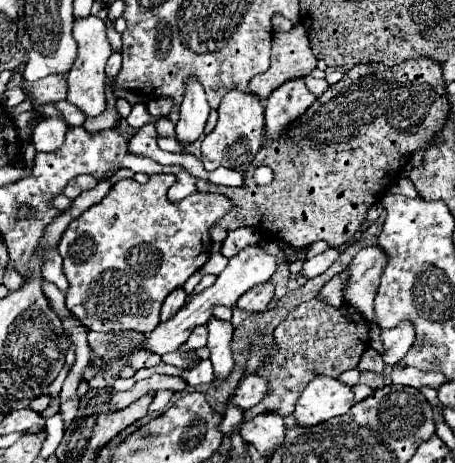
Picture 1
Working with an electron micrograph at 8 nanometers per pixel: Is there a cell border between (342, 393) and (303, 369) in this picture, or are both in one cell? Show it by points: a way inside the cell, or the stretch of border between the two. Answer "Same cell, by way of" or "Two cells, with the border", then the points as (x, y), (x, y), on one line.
Two cells, with the border (293, 414), (298, 398), (300, 398), (306, 386), (317, 375), (339, 378)

